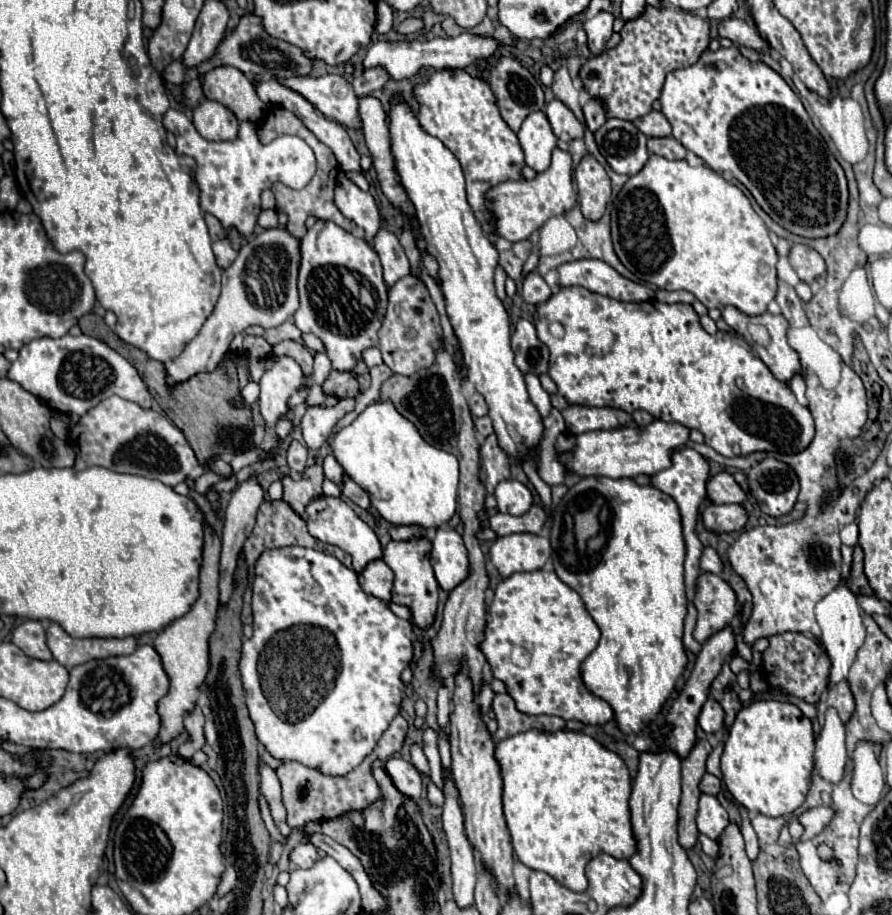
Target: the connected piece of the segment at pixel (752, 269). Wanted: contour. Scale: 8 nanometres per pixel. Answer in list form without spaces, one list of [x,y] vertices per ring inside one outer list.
[[[650,154],[646,166],[628,178],[614,200],[612,242],[620,262],[636,278],[664,290],[688,290],[706,308],[722,310],[724,306],[736,306],[748,316],[758,316],[766,312],[768,302],[776,296],[778,254],[770,242],[766,224],[754,212],[744,192],[708,166],[690,166],[686,160],[666,160]]]

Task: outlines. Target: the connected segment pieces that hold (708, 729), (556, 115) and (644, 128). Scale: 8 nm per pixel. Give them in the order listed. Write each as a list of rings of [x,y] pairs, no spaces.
[[[714,698],[706,700],[706,704],[700,710],[698,724],[706,734],[714,734],[714,732],[722,730],[722,726],[724,726],[724,708],[720,706],[718,700],[714,700]]]
[[[552,100],[546,106],[546,116],[550,120],[550,126],[552,126],[554,134],[560,140],[570,142],[570,140],[576,140],[576,138],[582,138],[584,136],[584,128],[582,128],[580,120],[560,100]]]
[[[652,110],[650,114],[646,114],[642,118],[636,118],[634,126],[640,132],[644,132],[646,136],[670,136],[672,134],[670,122],[666,120],[666,116],[660,110]]]

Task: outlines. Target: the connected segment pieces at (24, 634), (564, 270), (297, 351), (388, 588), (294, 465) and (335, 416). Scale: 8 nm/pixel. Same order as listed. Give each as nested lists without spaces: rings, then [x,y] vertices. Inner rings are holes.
[[[26,620],[12,632],[12,642],[30,658],[52,660],[52,652],[46,646],[46,634],[38,620]]]
[[[574,260],[558,266],[558,272],[560,286],[582,286],[620,302],[646,302],[654,298],[654,290],[624,278],[612,266],[606,266],[606,262]]]
[[[284,340],[284,342],[274,346],[274,354],[294,358],[300,364],[302,372],[304,372],[304,384],[312,386],[312,352],[302,342]]]
[[[374,560],[370,562],[364,572],[360,574],[360,586],[366,594],[382,598],[382,600],[390,600],[392,594],[392,584],[394,584],[394,572],[390,570],[390,566],[384,560]]]
[[[292,440],[290,446],[288,446],[288,466],[290,466],[290,470],[302,472],[306,468],[306,456],[308,456],[308,450],[298,440]]]
[[[342,398],[338,404],[326,408],[308,408],[302,422],[300,430],[304,434],[304,442],[308,448],[318,450],[322,444],[326,444],[332,436],[332,430],[340,418],[344,418],[348,412],[354,410],[356,400],[354,398]]]

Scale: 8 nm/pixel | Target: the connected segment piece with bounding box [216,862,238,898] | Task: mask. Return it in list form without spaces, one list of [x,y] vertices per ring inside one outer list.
[[[228,862],[228,868],[226,868],[226,872],[224,872],[224,876],[222,876],[222,884],[220,884],[220,892],[216,893],[218,898],[223,897],[230,888],[234,888],[234,884],[236,884],[236,880],[238,880],[238,874],[236,874],[236,866],[234,866],[234,862]]]

